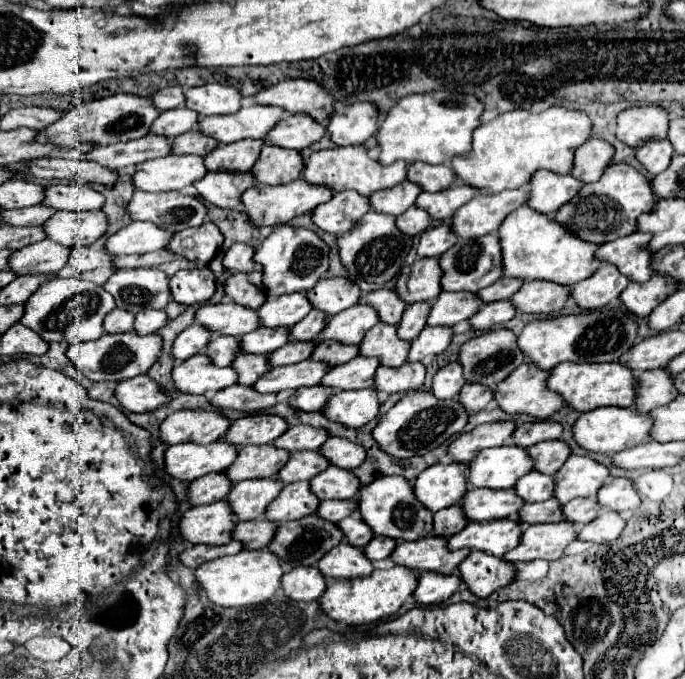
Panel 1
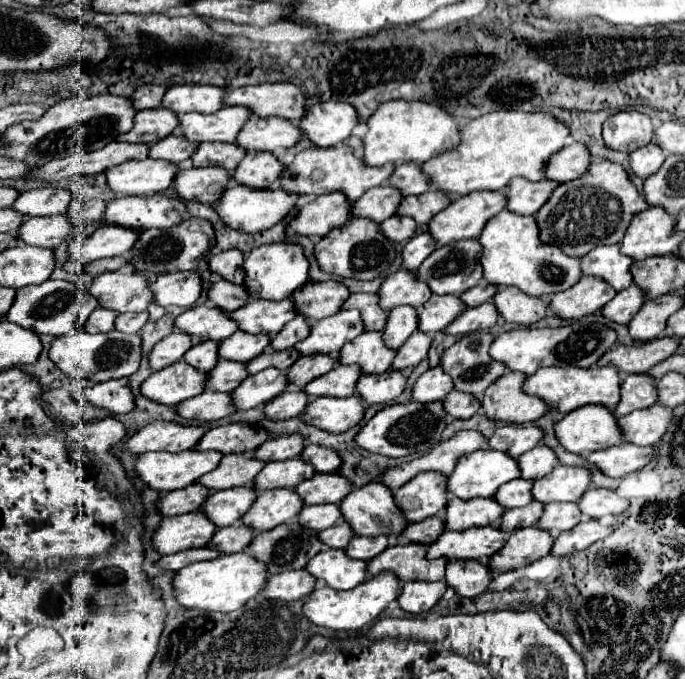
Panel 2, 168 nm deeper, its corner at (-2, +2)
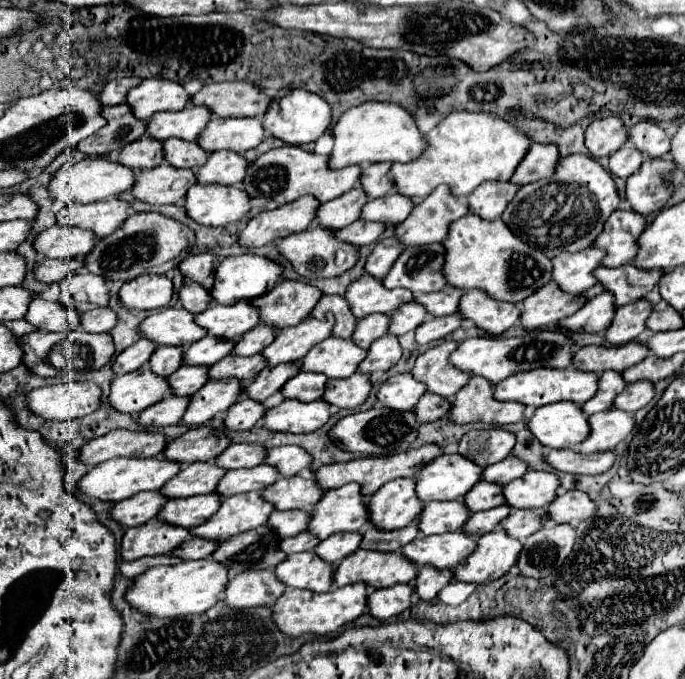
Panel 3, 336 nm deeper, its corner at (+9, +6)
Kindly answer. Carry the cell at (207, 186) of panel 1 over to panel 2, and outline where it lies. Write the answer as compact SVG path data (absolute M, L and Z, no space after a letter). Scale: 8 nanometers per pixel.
M185 168L175 178L175 190L183 200L197 200L203 204L215 204L219 202L219 194L227 190L227 186L233 182L231 172L219 170L219 168Z

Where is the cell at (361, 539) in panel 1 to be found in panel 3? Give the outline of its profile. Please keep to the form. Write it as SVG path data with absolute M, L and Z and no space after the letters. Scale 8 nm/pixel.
M300 532L292 538L284 538L280 542L280 550L284 550L286 554L294 554L294 552L306 552L306 550L312 550L320 540L308 532Z

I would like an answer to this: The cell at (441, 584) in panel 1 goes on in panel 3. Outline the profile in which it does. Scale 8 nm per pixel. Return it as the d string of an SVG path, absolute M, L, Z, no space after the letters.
M396 584L384 590L374 590L368 594L368 612L378 620L398 616L410 606L412 592L414 588L408 584Z

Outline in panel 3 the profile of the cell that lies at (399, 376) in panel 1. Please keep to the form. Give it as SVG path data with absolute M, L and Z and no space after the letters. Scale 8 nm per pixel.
M356 372L356 374L348 376L348 378L328 380L322 400L336 406L336 408L352 410L352 408L364 404L370 390L372 390L372 384L368 380L368 374Z

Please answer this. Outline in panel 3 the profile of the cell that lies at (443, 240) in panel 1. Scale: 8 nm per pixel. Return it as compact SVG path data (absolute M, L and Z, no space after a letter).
M384 238L384 240L380 240L374 246L374 250L370 252L370 256L366 258L364 272L370 274L370 276L374 276L376 280L382 280L388 274L392 262L396 262L396 258L400 256L402 250L404 250L404 246L396 238Z

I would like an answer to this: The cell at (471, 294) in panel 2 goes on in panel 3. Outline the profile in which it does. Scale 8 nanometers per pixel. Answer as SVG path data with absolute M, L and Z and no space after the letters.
M444 286L444 290L438 290L432 294L418 294L412 300L418 302L420 306L424 306L430 316L448 316L448 314L456 312L460 294L462 294L462 290Z

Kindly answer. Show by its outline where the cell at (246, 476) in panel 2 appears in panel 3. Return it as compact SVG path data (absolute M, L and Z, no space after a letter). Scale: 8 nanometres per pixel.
M192 462L182 466L182 470L160 488L160 492L168 494L168 498L188 498L196 494L210 494L214 492L224 472L226 470L218 468L214 462Z

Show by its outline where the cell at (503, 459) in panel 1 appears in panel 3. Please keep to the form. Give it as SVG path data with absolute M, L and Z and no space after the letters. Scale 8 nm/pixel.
M440 454L424 464L416 476L416 496L422 502L462 498L476 482L482 468L460 454Z

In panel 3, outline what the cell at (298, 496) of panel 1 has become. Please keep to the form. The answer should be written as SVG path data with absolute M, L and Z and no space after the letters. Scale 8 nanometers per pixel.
M260 492L236 494L230 498L224 498L214 518L208 518L208 522L202 522L200 526L190 528L190 534L198 538L222 542L244 530L262 526L268 520L272 510L274 506L262 500Z

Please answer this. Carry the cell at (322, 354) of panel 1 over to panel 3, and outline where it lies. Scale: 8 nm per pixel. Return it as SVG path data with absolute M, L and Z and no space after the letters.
M294 362L280 364L280 366L266 366L250 384L244 386L242 394L250 396L256 402L264 402L268 396L278 392L294 376L294 368L298 368L298 366L300 366L300 362L296 366L294 366Z

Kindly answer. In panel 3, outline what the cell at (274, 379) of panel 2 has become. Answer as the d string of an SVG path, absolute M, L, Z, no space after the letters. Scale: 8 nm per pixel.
M218 380L218 382L206 382L196 394L190 396L188 410L184 412L182 424L186 426L202 426L210 418L214 418L220 412L226 412L236 398L242 394L244 382L240 380Z

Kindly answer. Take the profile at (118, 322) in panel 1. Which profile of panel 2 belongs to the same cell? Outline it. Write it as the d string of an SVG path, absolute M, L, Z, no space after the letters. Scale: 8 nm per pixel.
M97 308L95 314L91 314L87 318L87 322L81 322L81 330L89 332L89 334L99 334L99 332L111 332L115 328L115 318L119 314L115 314L115 310L103 310Z

